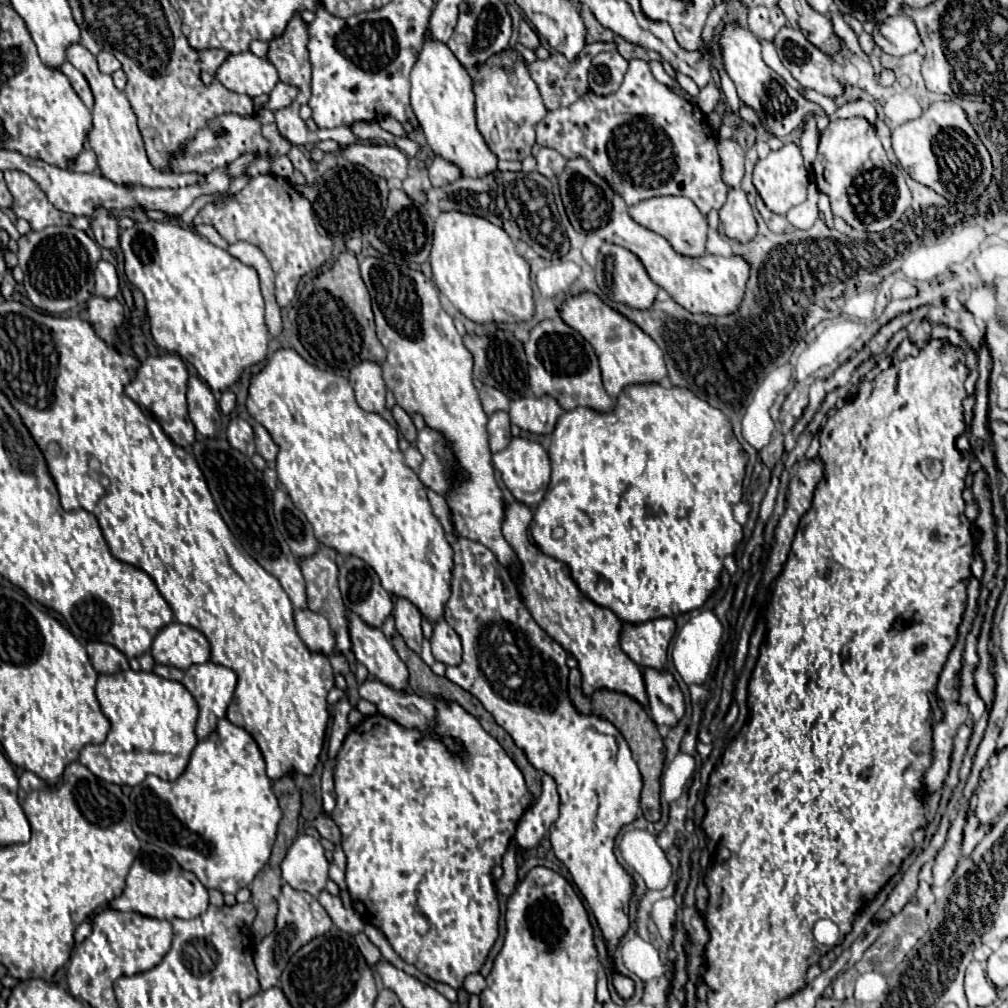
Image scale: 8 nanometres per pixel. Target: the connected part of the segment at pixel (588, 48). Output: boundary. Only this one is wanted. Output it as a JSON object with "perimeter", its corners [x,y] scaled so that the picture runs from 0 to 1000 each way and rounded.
{"perimeter":[[[588,42],[588,44],[581,44],[568,61],[563,60],[559,54],[549,54],[543,60],[533,60],[533,62],[525,63],[525,71],[527,71],[529,79],[535,85],[535,91],[537,91],[539,101],[541,101],[541,107],[543,109],[553,109],[553,107],[568,103],[572,97],[576,97],[584,89],[583,74],[588,57],[594,52],[606,52],[606,50],[612,50],[610,42]]]}

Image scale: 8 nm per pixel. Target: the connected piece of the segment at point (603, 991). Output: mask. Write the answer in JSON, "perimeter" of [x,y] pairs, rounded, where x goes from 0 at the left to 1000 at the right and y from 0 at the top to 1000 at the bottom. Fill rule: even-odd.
{"perimeter":[[[594,964],[594,972],[592,972],[592,992],[594,994],[602,994],[604,992],[604,972],[600,968],[600,964]]]}

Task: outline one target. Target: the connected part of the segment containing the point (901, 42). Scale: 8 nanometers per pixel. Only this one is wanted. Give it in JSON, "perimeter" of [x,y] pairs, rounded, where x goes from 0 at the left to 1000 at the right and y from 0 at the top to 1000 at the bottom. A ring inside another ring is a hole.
{"perimeter":[[[888,14],[866,32],[866,40],[886,56],[896,56],[908,52],[914,46],[914,36],[908,28],[908,22],[898,14]]]}

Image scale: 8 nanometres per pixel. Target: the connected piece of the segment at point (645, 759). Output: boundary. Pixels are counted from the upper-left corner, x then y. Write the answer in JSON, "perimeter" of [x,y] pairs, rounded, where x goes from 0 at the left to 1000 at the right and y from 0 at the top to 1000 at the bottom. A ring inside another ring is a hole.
{"perimeter":[[[572,663],[566,665],[564,669],[564,690],[568,694],[568,698],[572,700],[572,704],[576,708],[592,708],[592,710],[600,710],[602,714],[606,714],[612,724],[620,730],[628,752],[636,764],[638,770],[638,784],[636,784],[636,804],[638,810],[646,815],[654,813],[654,804],[656,804],[656,796],[654,796],[654,774],[656,774],[656,764],[658,764],[658,754],[660,754],[660,740],[658,740],[658,732],[652,726],[652,718],[644,712],[644,706],[626,690],[618,688],[618,687],[608,687],[608,685],[592,685],[586,690],[580,690],[576,685],[576,669]]]}

